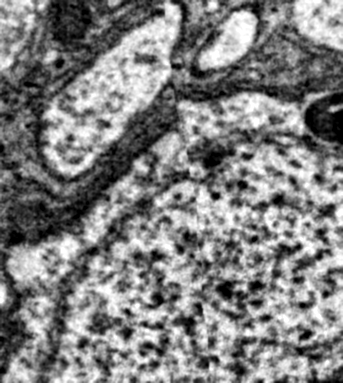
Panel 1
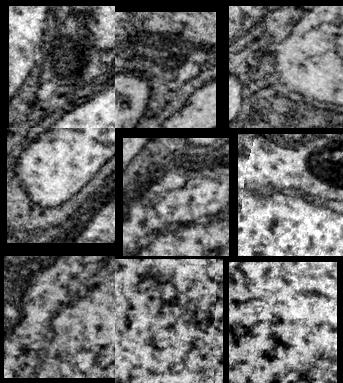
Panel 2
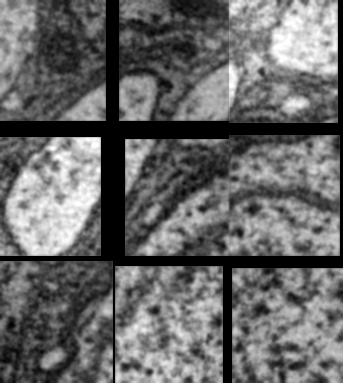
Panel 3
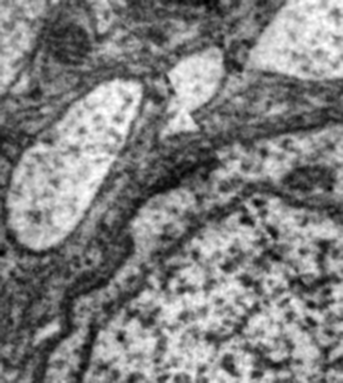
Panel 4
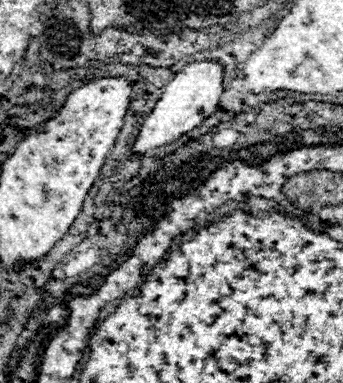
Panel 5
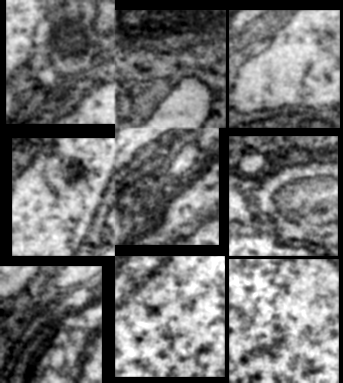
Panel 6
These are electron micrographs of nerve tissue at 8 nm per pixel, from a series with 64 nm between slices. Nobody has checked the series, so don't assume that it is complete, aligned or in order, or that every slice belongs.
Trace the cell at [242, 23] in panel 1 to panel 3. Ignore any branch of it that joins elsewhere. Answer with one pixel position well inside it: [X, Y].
[215, 100]

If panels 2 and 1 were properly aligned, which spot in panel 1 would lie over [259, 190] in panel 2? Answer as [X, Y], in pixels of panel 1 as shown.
[262, 148]

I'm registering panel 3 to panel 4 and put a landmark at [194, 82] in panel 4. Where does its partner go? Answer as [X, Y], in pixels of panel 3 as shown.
[214, 101]

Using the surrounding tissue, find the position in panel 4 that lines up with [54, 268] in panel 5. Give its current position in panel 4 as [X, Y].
[60, 276]

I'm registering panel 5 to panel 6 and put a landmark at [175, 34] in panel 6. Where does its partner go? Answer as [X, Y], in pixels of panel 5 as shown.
[178, 24]

